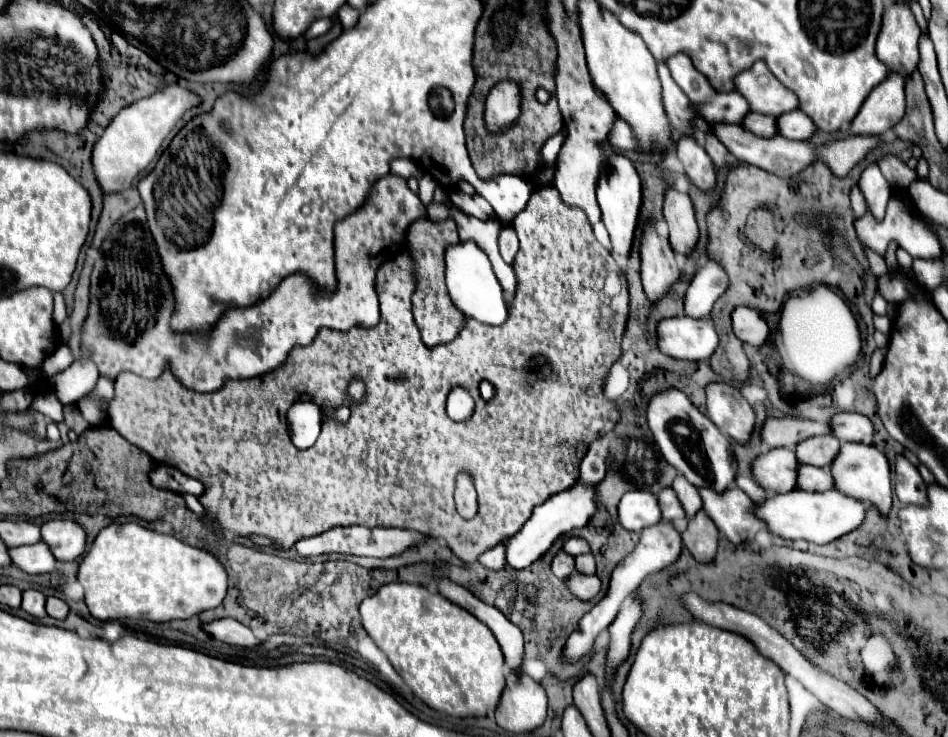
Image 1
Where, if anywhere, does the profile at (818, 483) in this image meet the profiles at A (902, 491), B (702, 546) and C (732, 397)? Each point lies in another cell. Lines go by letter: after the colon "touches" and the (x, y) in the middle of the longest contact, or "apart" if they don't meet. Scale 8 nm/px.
A: apart
B: apart
C: apart

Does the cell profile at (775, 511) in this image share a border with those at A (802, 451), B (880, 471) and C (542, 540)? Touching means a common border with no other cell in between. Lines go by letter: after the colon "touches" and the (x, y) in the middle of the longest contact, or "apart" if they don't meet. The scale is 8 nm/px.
A: apart
B: touches (853, 498)
C: apart

